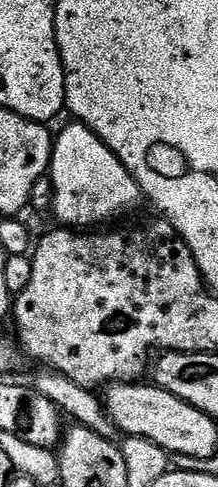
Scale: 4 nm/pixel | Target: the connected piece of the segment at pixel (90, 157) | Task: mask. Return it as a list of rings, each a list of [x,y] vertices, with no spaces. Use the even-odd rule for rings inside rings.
[[[71,122],[55,137],[48,175],[54,188],[52,212],[61,225],[90,228],[132,209],[142,193],[121,160],[85,125]]]

